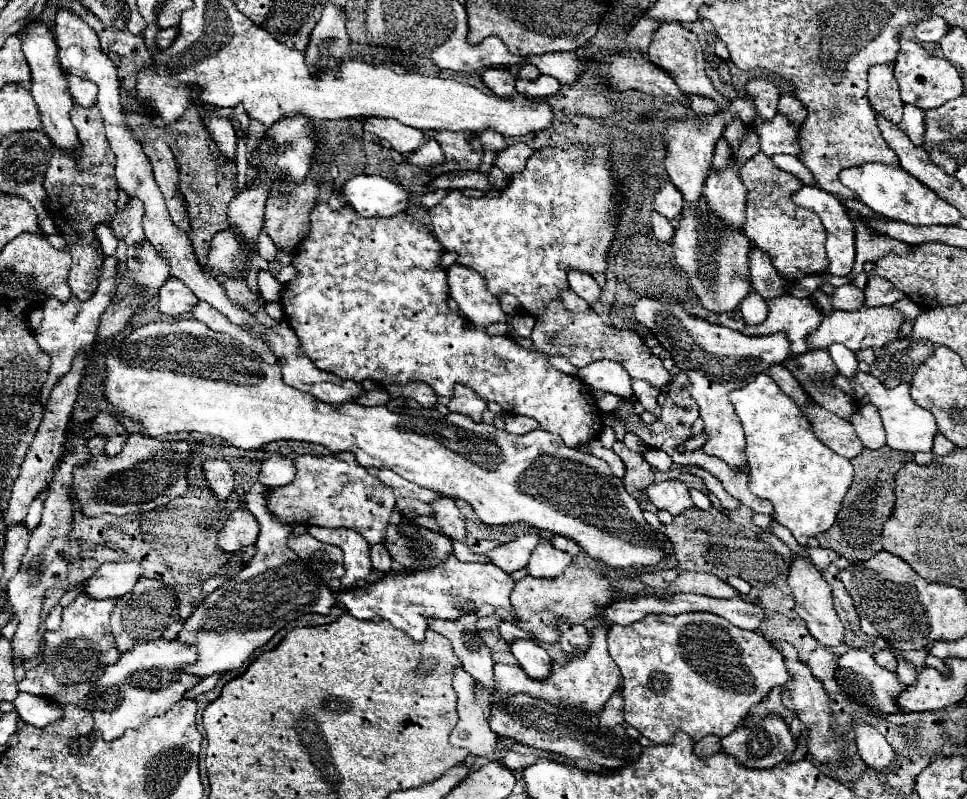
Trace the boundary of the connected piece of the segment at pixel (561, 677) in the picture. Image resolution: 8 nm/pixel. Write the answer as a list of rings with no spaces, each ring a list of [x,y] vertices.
[[[600,622],[592,636],[590,636],[590,646],[586,650],[576,650],[572,654],[572,660],[564,666],[558,666],[558,664],[552,664],[552,676],[544,682],[536,682],[532,680],[519,665],[506,665],[495,663],[494,676],[496,680],[496,686],[494,687],[498,691],[507,691],[507,696],[524,692],[530,694],[532,698],[540,698],[540,700],[546,700],[548,704],[554,704],[558,708],[566,708],[566,710],[572,710],[576,708],[578,712],[582,714],[600,714],[604,710],[604,704],[610,700],[610,696],[614,692],[618,692],[624,684],[624,678],[622,678],[622,672],[620,668],[616,666],[616,662],[610,658],[608,654],[608,648],[606,648],[606,632],[608,632],[608,624]]]

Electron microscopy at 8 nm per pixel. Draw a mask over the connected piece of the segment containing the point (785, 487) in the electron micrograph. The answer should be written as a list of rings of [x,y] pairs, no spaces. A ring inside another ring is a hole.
[[[768,374],[756,376],[754,384],[730,392],[728,398],[742,422],[746,440],[750,442],[750,492],[770,500],[774,504],[774,520],[788,528],[796,542],[804,546],[810,536],[818,536],[834,524],[842,498],[852,484],[854,468],[850,460],[828,450],[828,446],[814,436],[802,410]],[[752,416],[758,420],[756,430],[752,430]],[[758,442],[764,442],[764,446]]]

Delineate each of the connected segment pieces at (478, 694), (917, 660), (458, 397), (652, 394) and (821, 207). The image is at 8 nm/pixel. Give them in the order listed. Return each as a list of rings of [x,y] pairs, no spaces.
[[[454,668],[454,680],[452,680],[452,688],[458,696],[458,724],[450,734],[450,744],[452,746],[460,746],[460,748],[468,748],[474,756],[492,756],[496,754],[500,736],[496,736],[490,726],[488,726],[488,718],[490,718],[490,692],[484,690],[470,674],[464,672],[464,668]]]
[[[890,647],[890,651],[895,655],[895,657],[902,656],[904,660],[908,660],[908,662],[914,664],[918,669],[926,667],[925,659],[929,654],[926,649],[903,651]]]
[[[456,384],[454,386],[454,396],[448,402],[448,410],[466,414],[474,422],[480,422],[482,420],[482,412],[486,410],[486,402],[480,396],[476,396],[470,388],[466,388],[462,384]]]
[[[632,380],[632,390],[634,390],[634,396],[638,398],[638,402],[642,402],[648,412],[654,412],[656,416],[660,416],[660,408],[656,404],[656,400],[660,396],[658,388],[652,388],[642,380]]]
[[[802,186],[798,192],[792,194],[792,202],[796,202],[798,206],[816,212],[824,224],[826,232],[828,232],[828,240],[826,240],[826,256],[828,256],[828,272],[835,276],[848,275],[855,262],[855,230],[848,218],[848,212],[844,208],[844,204],[830,192],[824,192],[816,186]]]

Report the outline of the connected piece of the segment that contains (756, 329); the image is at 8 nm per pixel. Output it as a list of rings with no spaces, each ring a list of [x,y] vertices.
[[[782,294],[776,298],[768,298],[768,316],[762,324],[750,326],[746,324],[744,332],[748,336],[764,336],[774,332],[786,332],[792,342],[792,354],[808,352],[806,336],[816,330],[822,320],[820,310],[814,306],[810,298],[796,298],[792,294]]]

